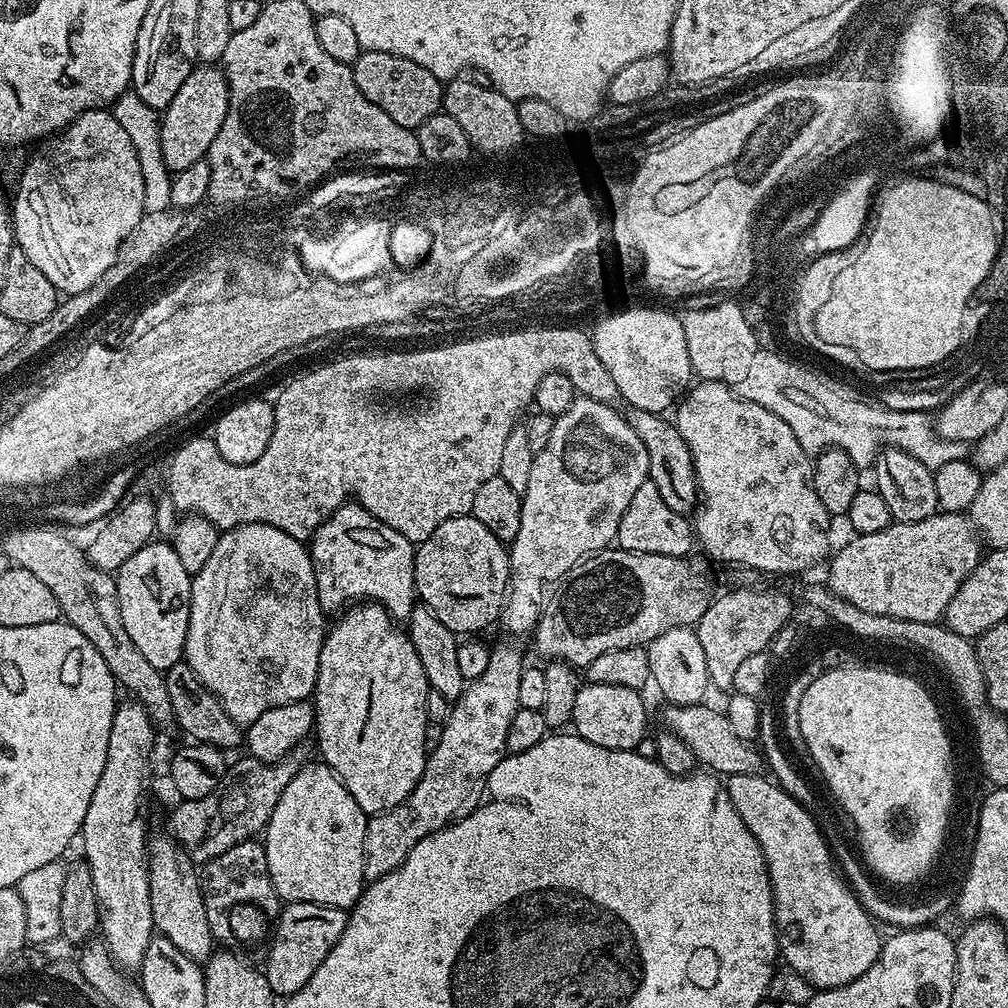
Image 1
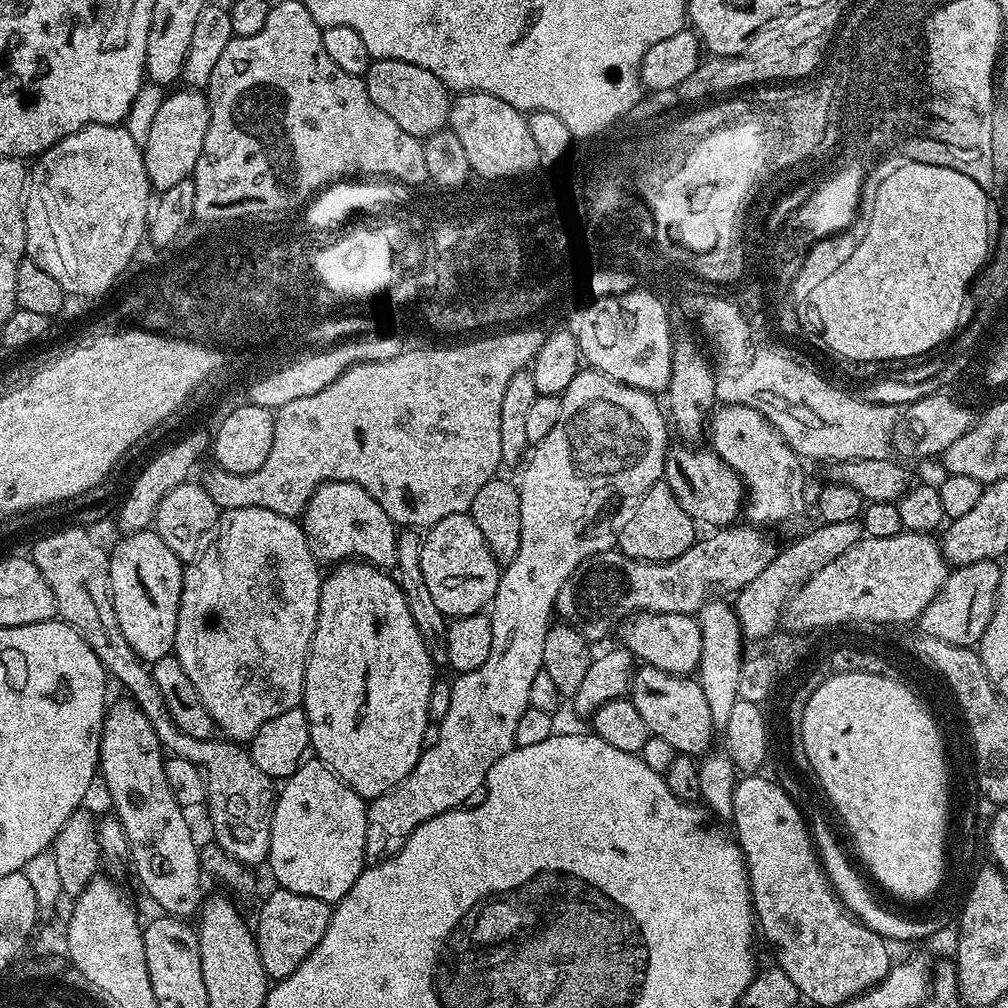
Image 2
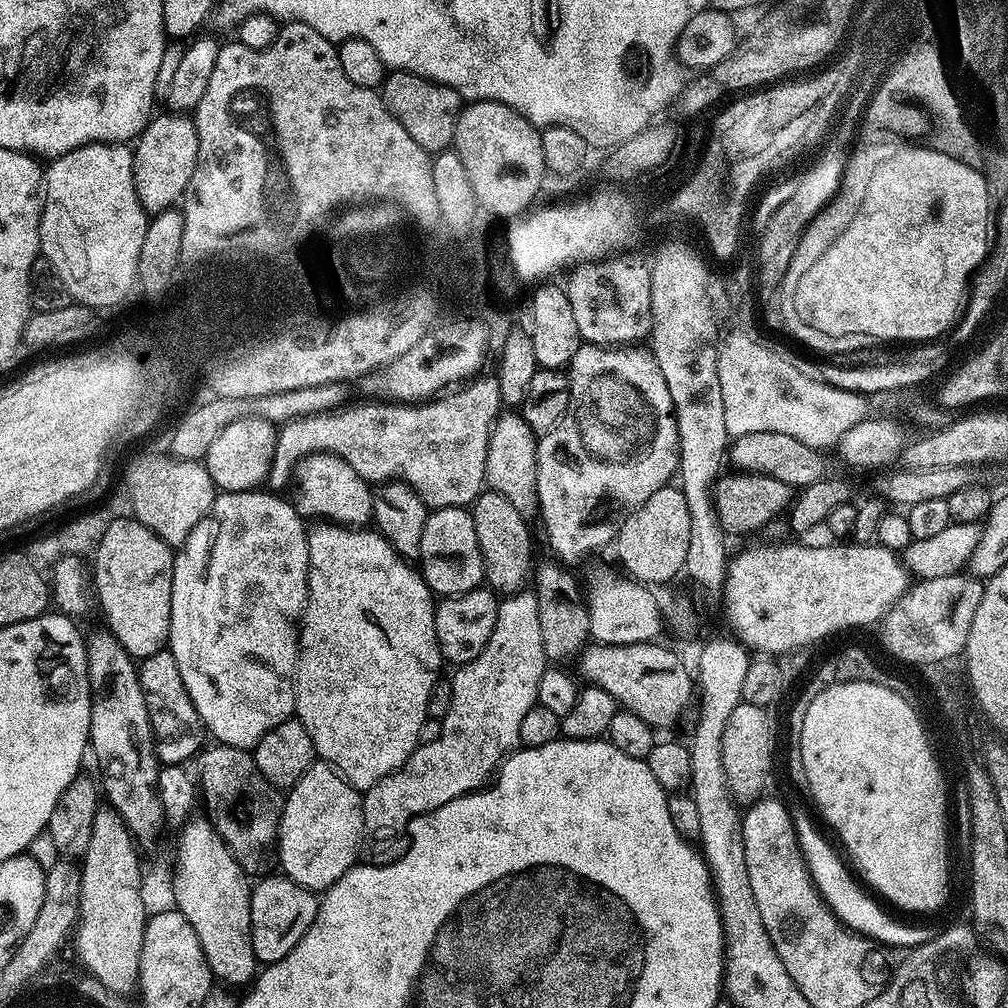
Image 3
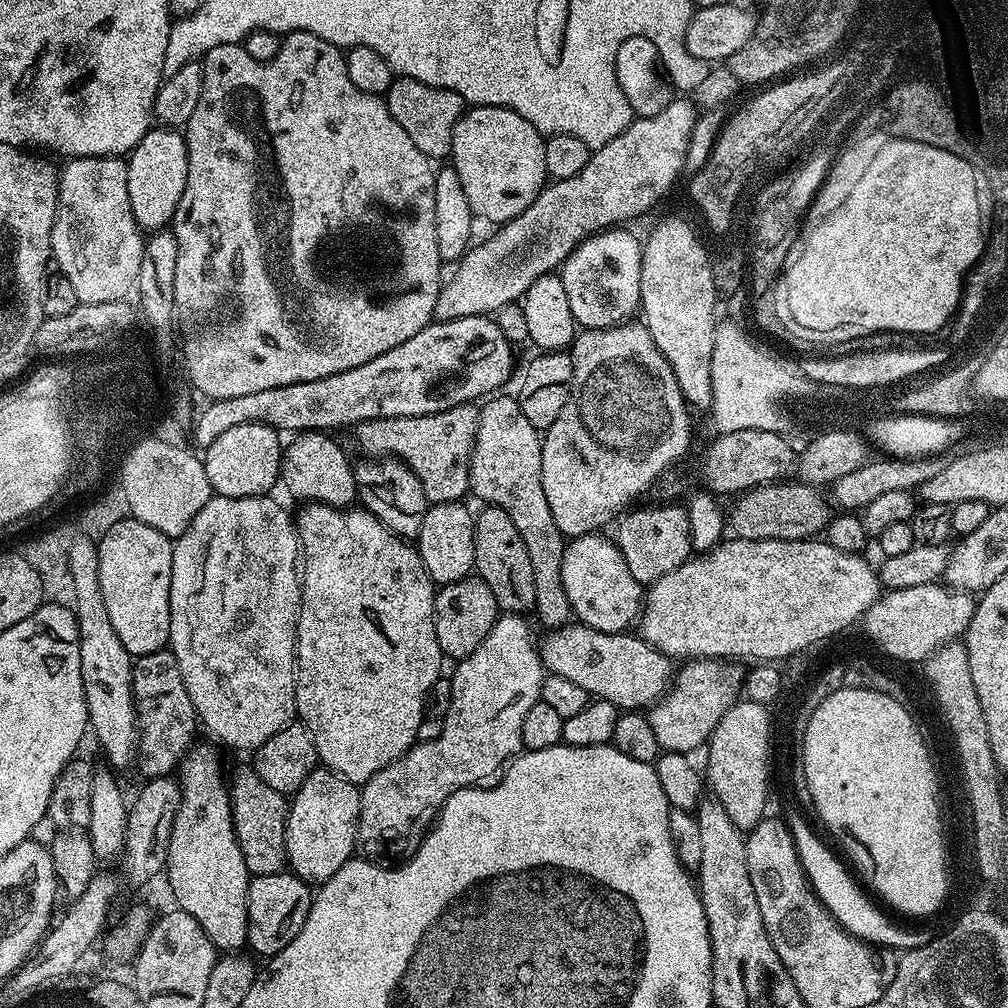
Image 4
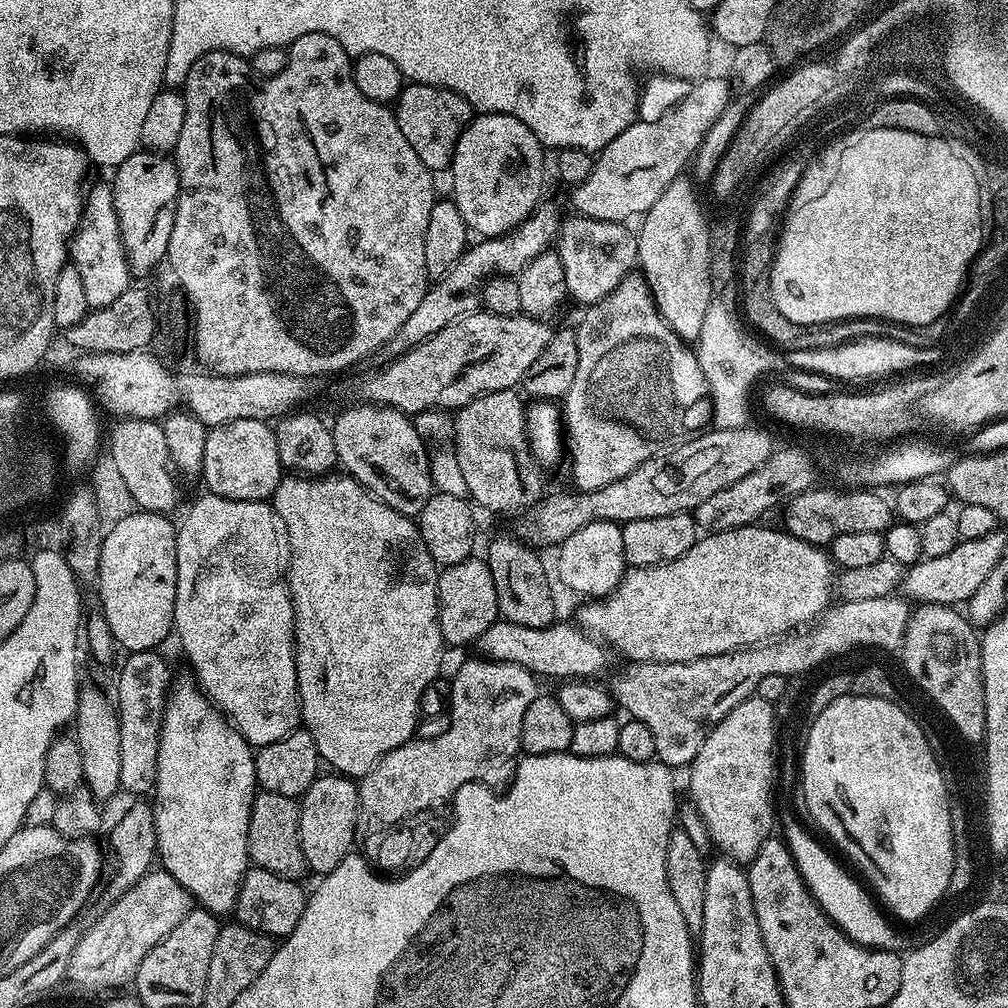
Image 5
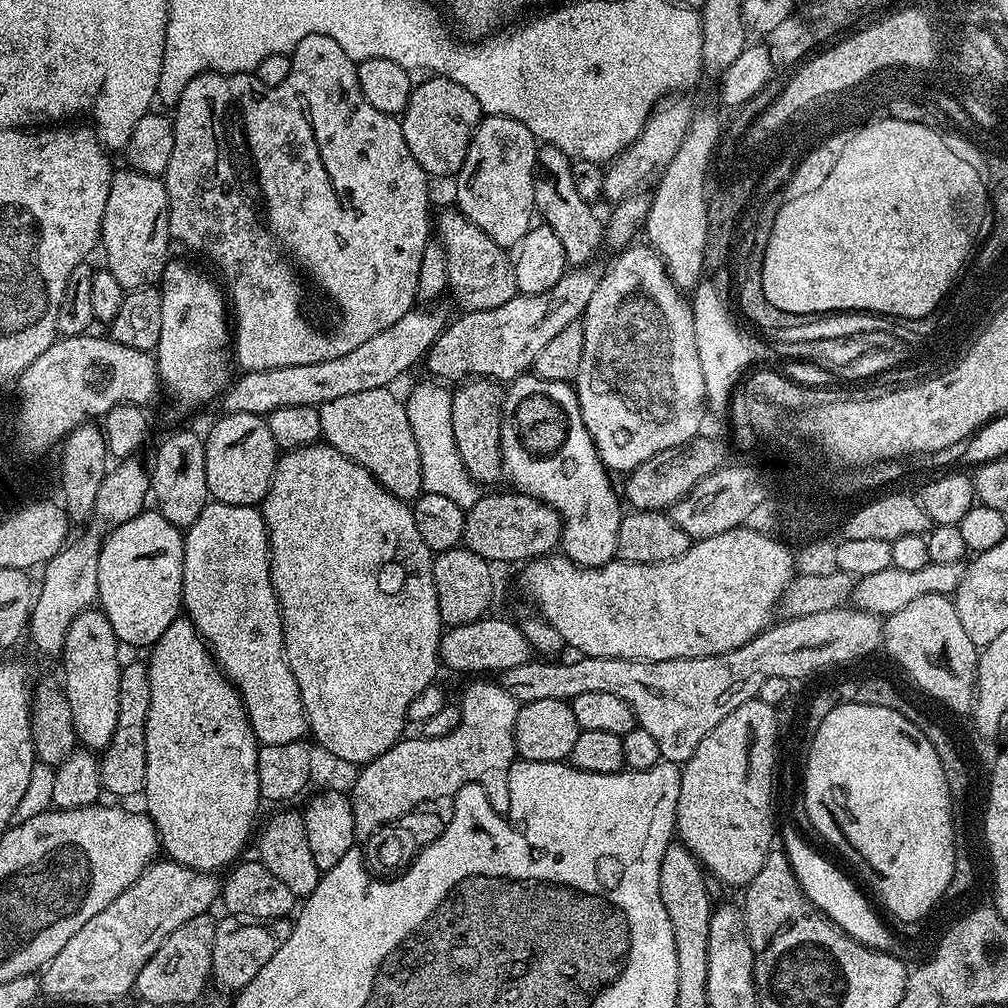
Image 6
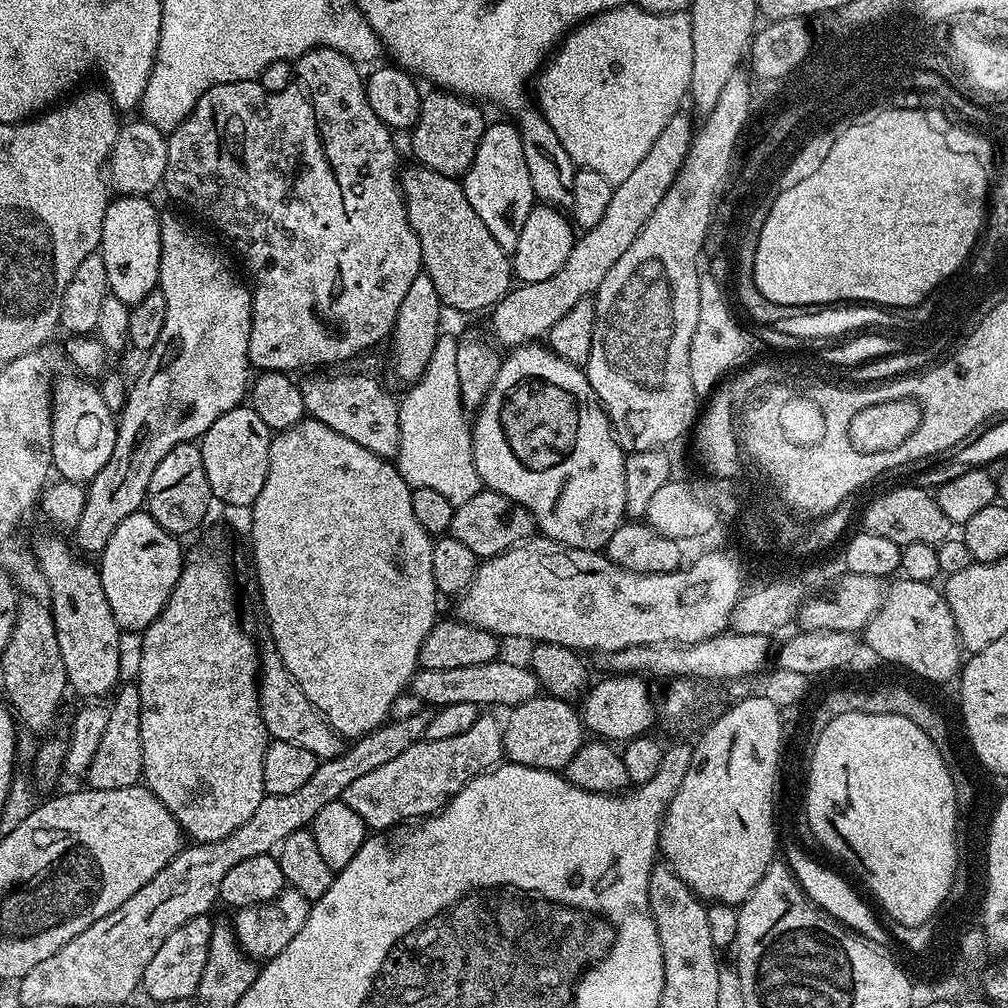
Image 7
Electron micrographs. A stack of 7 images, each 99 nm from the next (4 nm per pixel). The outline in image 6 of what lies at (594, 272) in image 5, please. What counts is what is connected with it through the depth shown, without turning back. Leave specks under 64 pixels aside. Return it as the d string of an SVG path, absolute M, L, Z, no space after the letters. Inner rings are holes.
M553 144L543 145L538 152L538 164L541 169L552 175L552 180L537 179L534 186L534 202L539 219L558 234L562 241L562 250L566 250L569 265L589 265L598 244L603 243L604 224L596 217L596 212L589 201L578 198L578 189L574 187L574 174L572 173L572 160L562 150Z

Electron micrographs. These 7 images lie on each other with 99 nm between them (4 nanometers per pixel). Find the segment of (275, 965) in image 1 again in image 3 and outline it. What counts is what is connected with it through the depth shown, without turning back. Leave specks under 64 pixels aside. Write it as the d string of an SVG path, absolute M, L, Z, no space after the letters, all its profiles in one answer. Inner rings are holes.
M283 874L265 875L255 881L250 902L250 922L252 923L252 945L257 961L267 966L286 958L294 946L310 930L314 918L320 909L317 893L309 888L298 886Z

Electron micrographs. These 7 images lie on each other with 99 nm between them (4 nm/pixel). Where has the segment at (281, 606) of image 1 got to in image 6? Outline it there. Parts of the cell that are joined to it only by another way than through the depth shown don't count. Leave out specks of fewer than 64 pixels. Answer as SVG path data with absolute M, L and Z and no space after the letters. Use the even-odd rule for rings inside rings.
M208 502L194 523L184 532L184 565L182 566L182 608L187 619L196 627L204 643L208 645L213 656L224 670L225 676L232 681L233 686L240 692L244 703L244 709L248 715L250 726L254 730L257 741L261 745L281 744L282 742L294 742L304 740L309 735L308 716L302 706L302 694L298 690L298 682L294 682L294 674L284 657L284 627L282 626L282 614L280 603L276 597L276 591L272 585L272 551L268 548L268 527L264 521L263 511L256 506L230 506L229 504L217 504Z

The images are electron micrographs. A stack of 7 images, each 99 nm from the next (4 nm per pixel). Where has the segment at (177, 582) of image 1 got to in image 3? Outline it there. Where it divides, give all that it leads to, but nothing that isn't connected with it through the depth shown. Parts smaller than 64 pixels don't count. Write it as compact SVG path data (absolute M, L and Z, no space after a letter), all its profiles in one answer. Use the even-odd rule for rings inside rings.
M125 518L112 522L106 534L98 542L90 567L96 586L96 599L99 611L104 611L107 631L134 658L143 658L150 654L165 651L170 634L170 594L172 593L172 561L174 552L167 542L154 530L135 518Z

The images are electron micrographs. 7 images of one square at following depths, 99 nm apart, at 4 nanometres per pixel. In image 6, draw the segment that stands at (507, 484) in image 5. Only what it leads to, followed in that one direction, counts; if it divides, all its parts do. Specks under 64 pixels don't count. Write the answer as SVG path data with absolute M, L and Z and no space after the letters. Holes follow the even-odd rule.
M472 378L459 385L460 389L452 392L450 406L453 422L454 442L458 454L470 476L480 486L496 484L505 475L504 451L500 449L502 438L502 414L504 413L505 389L497 381Z

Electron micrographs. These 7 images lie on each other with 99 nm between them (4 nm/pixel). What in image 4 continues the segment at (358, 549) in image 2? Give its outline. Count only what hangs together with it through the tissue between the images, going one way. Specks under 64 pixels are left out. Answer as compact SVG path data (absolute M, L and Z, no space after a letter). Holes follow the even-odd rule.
M301 432L293 435L292 440L287 441L280 458L280 479L279 483L299 502L311 502L313 504L329 504L331 508L349 507L357 499L356 473L353 461L348 461L346 453L340 449L336 440L331 440L328 432Z

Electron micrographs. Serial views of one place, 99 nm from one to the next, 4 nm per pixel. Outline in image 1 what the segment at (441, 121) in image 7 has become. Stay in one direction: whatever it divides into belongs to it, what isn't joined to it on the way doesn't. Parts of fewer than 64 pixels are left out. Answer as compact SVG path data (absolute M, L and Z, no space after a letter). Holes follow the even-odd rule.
M382 50L361 51L360 57L351 64L354 82L378 110L386 110L394 122L403 128L413 130L420 127L426 118L441 111L444 103L444 84L426 66L418 66L418 62L410 62L410 58L402 58L398 54L386 54Z

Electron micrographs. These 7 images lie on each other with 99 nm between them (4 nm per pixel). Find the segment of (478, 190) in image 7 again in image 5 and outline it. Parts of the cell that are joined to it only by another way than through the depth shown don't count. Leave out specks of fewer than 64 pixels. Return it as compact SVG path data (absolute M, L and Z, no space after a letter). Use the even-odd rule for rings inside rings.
M486 112L473 115L472 121L462 130L462 134L458 138L458 146L454 150L454 158L452 159L452 166L450 169L450 175L452 175L452 192L450 192L450 196L451 199L456 201L458 214L462 214L462 218L468 224L469 229L471 229L477 237L491 238L494 236L504 236L511 228L519 226L519 224L537 208L542 200L540 191L544 188L544 155L546 155L544 145L538 142L538 138L534 138L534 134L527 126L522 122L518 122L518 118L507 116L501 112Z

